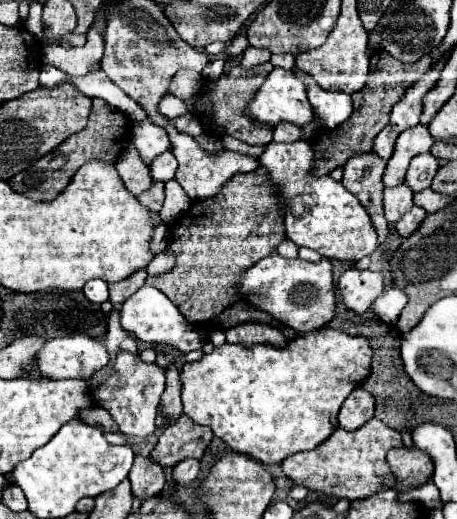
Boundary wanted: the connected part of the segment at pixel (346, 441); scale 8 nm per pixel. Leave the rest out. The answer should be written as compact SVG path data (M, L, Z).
M372 418L354 432L346 432L342 428L334 430L334 434L314 450L286 458L282 470L296 486L304 486L312 492L318 492L320 496L328 496L336 500L346 498L348 502L354 502L378 490L396 486L396 478L388 472L388 462L386 462L386 452L394 446L402 446L400 434L384 426L380 420Z

